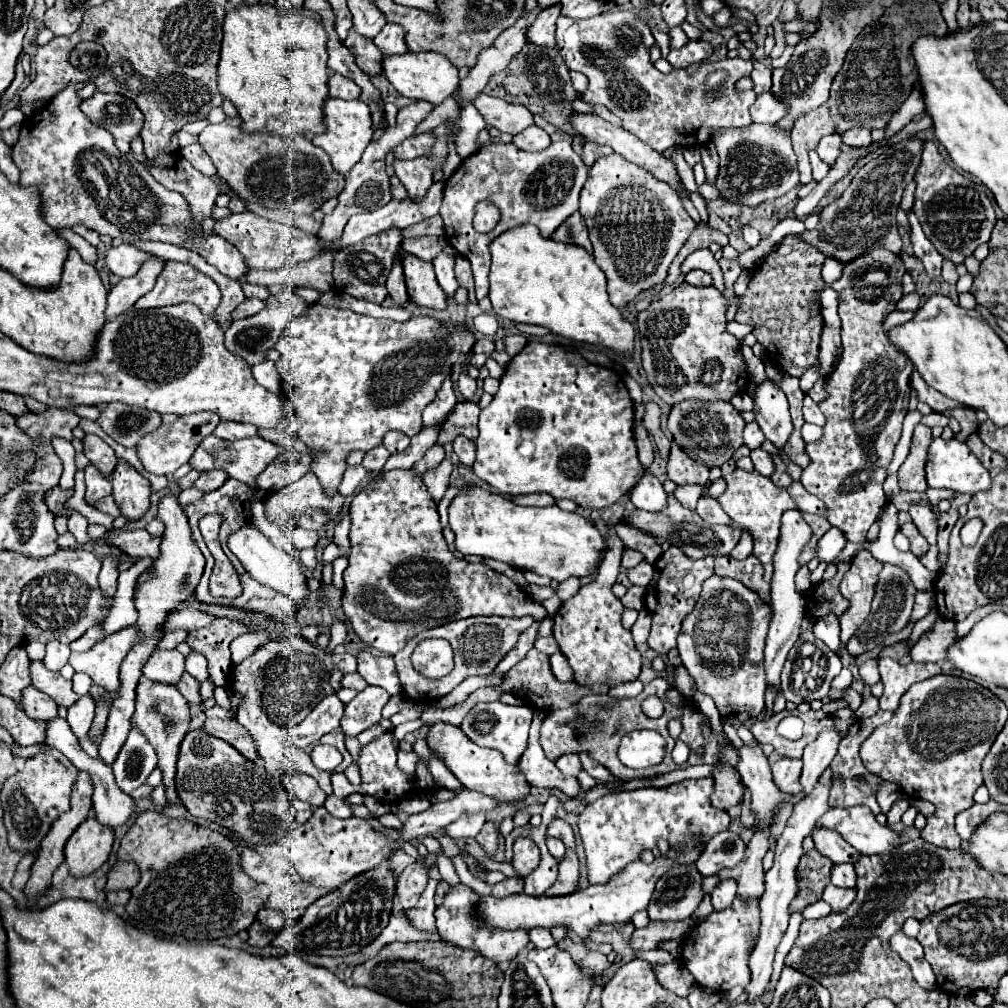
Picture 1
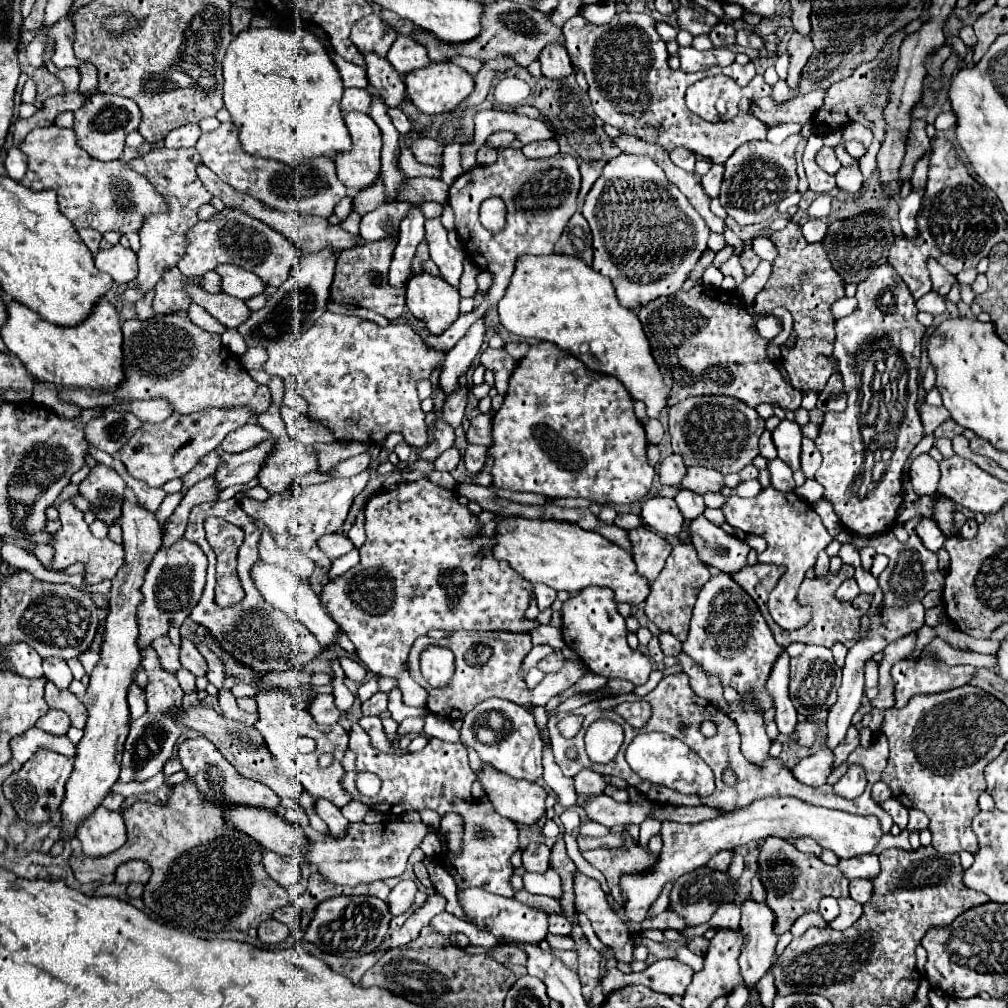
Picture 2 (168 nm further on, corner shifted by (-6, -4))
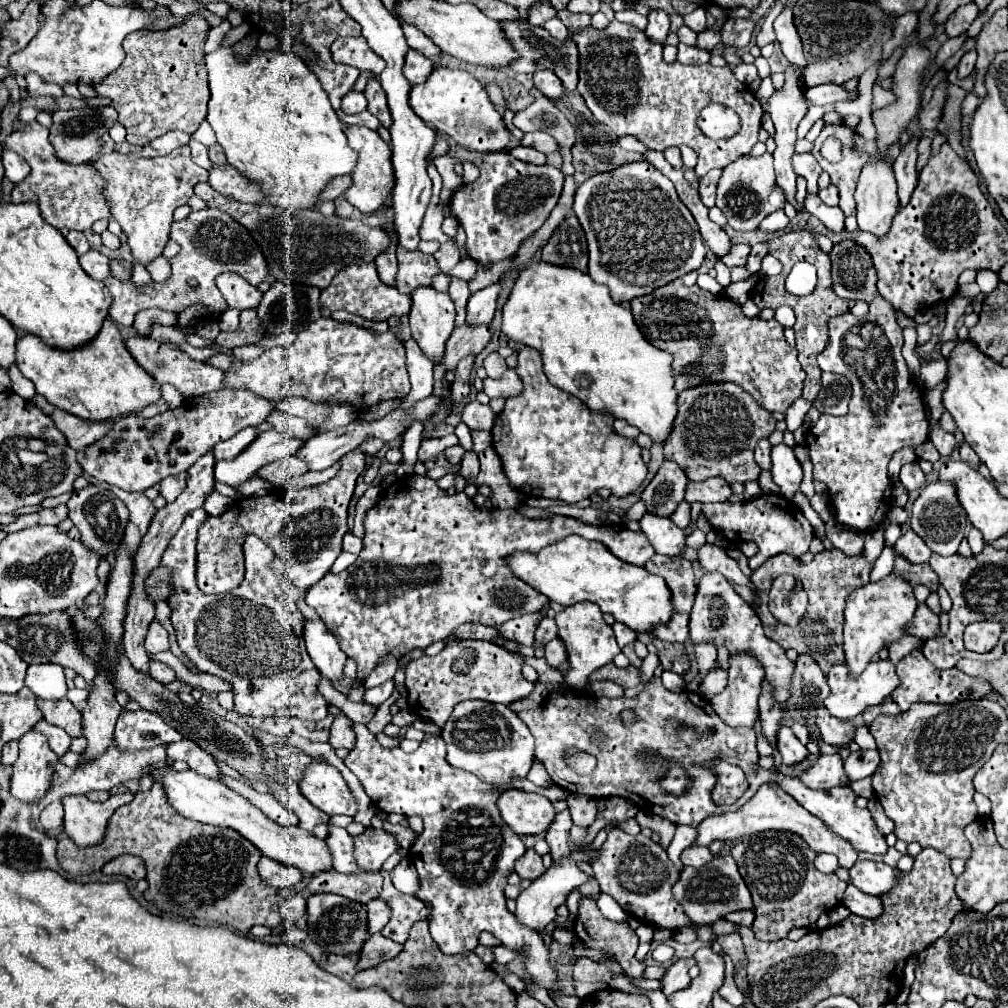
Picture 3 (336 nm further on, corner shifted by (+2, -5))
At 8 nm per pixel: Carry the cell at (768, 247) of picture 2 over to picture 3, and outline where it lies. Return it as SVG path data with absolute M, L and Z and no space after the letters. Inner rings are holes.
M767 254L761 262L761 272L767 274L767 276L773 276L773 274L779 274L781 272L781 262L777 258L773 258L771 254Z

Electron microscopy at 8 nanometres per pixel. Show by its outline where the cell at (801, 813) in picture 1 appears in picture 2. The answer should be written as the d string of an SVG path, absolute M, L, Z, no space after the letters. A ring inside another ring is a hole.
M851 765L849 771L843 775L841 781L837 781L835 791L841 797L847 799L855 799L857 795L861 795L861 791L865 791L865 769L861 765Z

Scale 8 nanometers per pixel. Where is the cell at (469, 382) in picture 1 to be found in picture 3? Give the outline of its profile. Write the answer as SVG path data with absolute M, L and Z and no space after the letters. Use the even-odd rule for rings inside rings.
M507 370L501 380L485 378L481 392L485 392L489 398L497 398L497 396L509 398L509 396L517 396L517 394L521 392L521 388L523 388L523 386L521 386L521 380L519 380L517 372Z

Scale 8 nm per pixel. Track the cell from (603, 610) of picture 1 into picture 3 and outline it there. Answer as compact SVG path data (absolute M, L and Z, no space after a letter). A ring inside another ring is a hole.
M589 602L573 604L573 608L563 608L559 614L555 614L555 622L559 628L559 638L567 648L567 658L571 664L571 670L565 674L565 682L575 688L585 688L589 674L609 664L621 652L621 648L615 642L613 628L605 624L603 612L597 608L597 604Z

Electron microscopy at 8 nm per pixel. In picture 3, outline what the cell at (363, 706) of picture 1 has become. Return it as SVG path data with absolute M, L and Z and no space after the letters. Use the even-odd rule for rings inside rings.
M387 680L385 684L381 684L381 686L377 686L377 688L365 690L363 702L369 704L369 706L373 706L373 708L379 708L391 694L393 694L393 680Z

